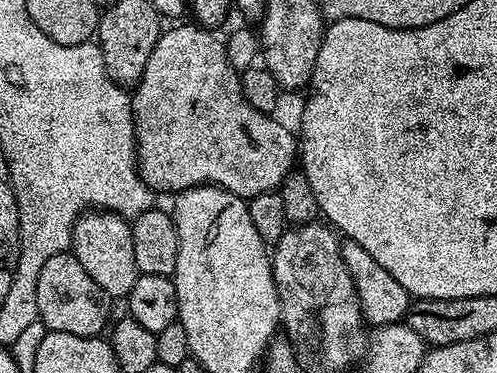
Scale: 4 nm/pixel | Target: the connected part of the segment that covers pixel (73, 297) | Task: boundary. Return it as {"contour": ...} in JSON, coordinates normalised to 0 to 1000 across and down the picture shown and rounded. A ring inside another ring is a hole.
{"contour":[[[123,676],[80,724],[80,756],[72,756],[72,820],[76,853],[103,890],[193,901],[207,885],[221,847],[221,815],[213,783],[185,756],[185,735],[161,713],[161,702],[141,676]]]}

